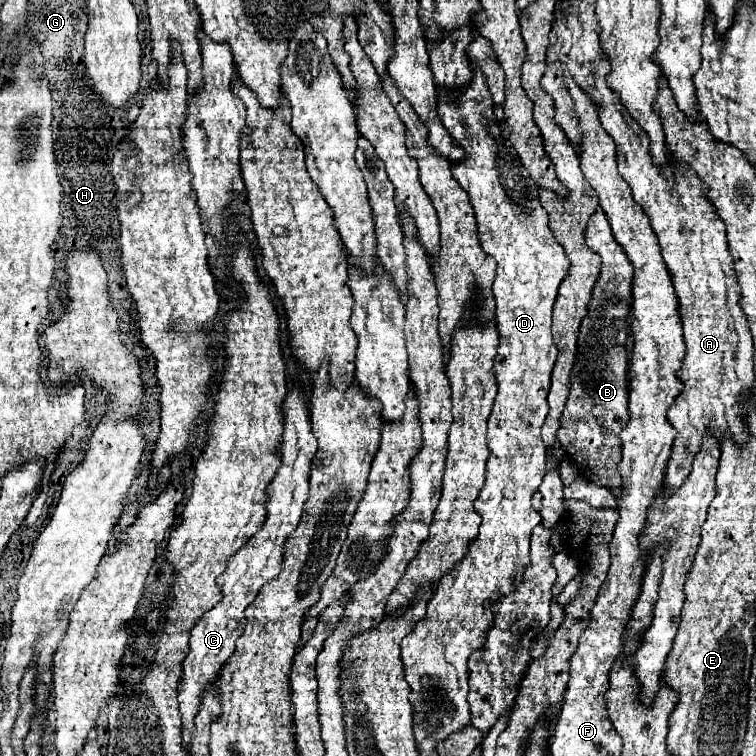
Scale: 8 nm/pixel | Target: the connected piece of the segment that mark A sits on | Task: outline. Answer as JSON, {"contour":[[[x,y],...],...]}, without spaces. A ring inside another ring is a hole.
{"contour":[[[600,52],[600,64],[596,68],[596,90],[600,92],[600,122],[604,130],[614,138],[616,150],[618,150],[618,170],[622,178],[630,184],[634,200],[642,206],[644,214],[650,218],[650,226],[658,236],[660,248],[662,248],[662,258],[672,274],[672,282],[676,288],[676,296],[680,300],[680,316],[684,324],[684,342],[686,342],[686,354],[682,358],[682,366],[676,372],[676,376],[682,380],[684,390],[682,394],[674,400],[674,404],[668,410],[668,422],[678,430],[678,436],[672,446],[672,456],[668,460],[668,472],[666,472],[666,482],[668,490],[676,490],[682,486],[684,478],[690,474],[692,468],[692,458],[696,456],[700,448],[700,440],[704,436],[704,430],[710,426],[716,436],[722,436],[730,432],[732,436],[742,436],[742,424],[738,424],[738,412],[742,412],[742,404],[746,404],[746,388],[754,384],[754,364],[752,364],[752,340],[750,340],[750,330],[746,324],[746,316],[738,304],[740,300],[740,288],[734,276],[732,268],[732,256],[728,252],[726,244],[726,228],[718,216],[714,216],[714,208],[710,208],[708,200],[700,194],[704,188],[702,184],[696,184],[698,178],[694,178],[694,172],[686,168],[684,164],[676,164],[670,160],[676,176],[676,184],[670,186],[666,184],[664,176],[658,172],[658,168],[650,160],[648,152],[648,140],[646,132],[638,126],[638,122],[626,112],[626,108],[620,104],[618,94],[612,92],[606,86],[606,74],[610,72],[610,62],[606,60],[604,52]]]}

